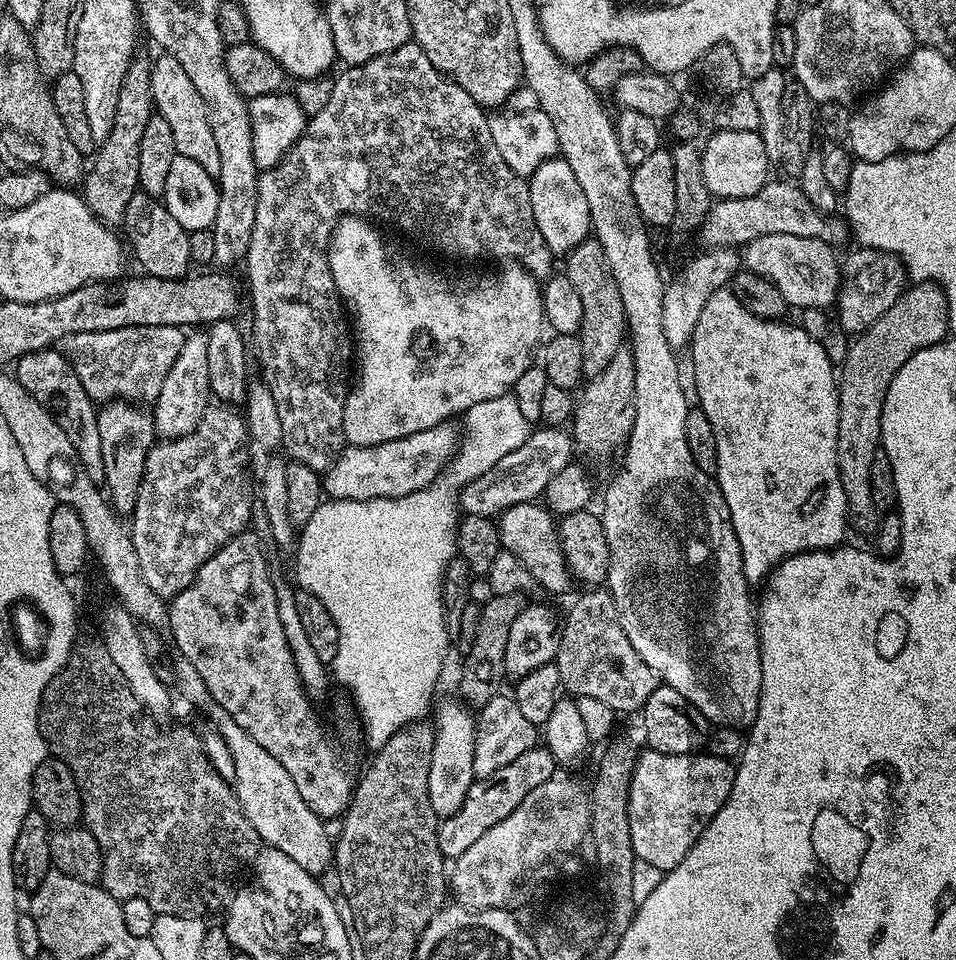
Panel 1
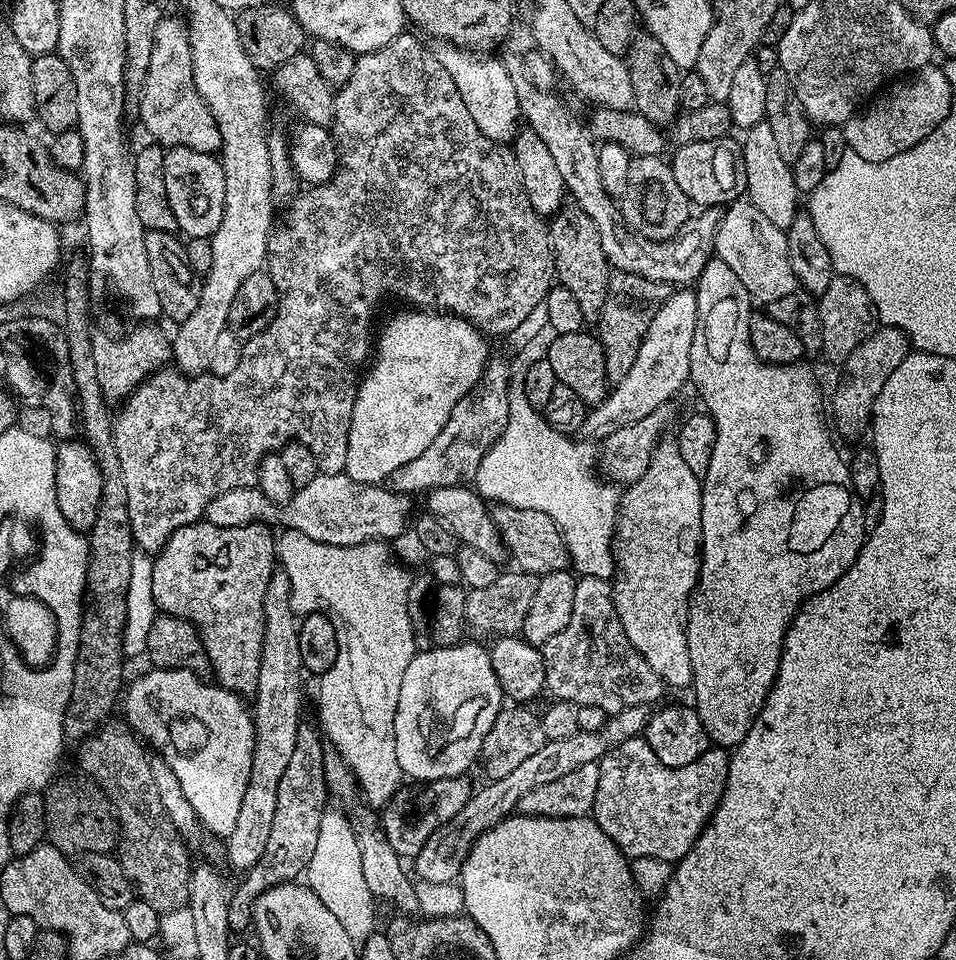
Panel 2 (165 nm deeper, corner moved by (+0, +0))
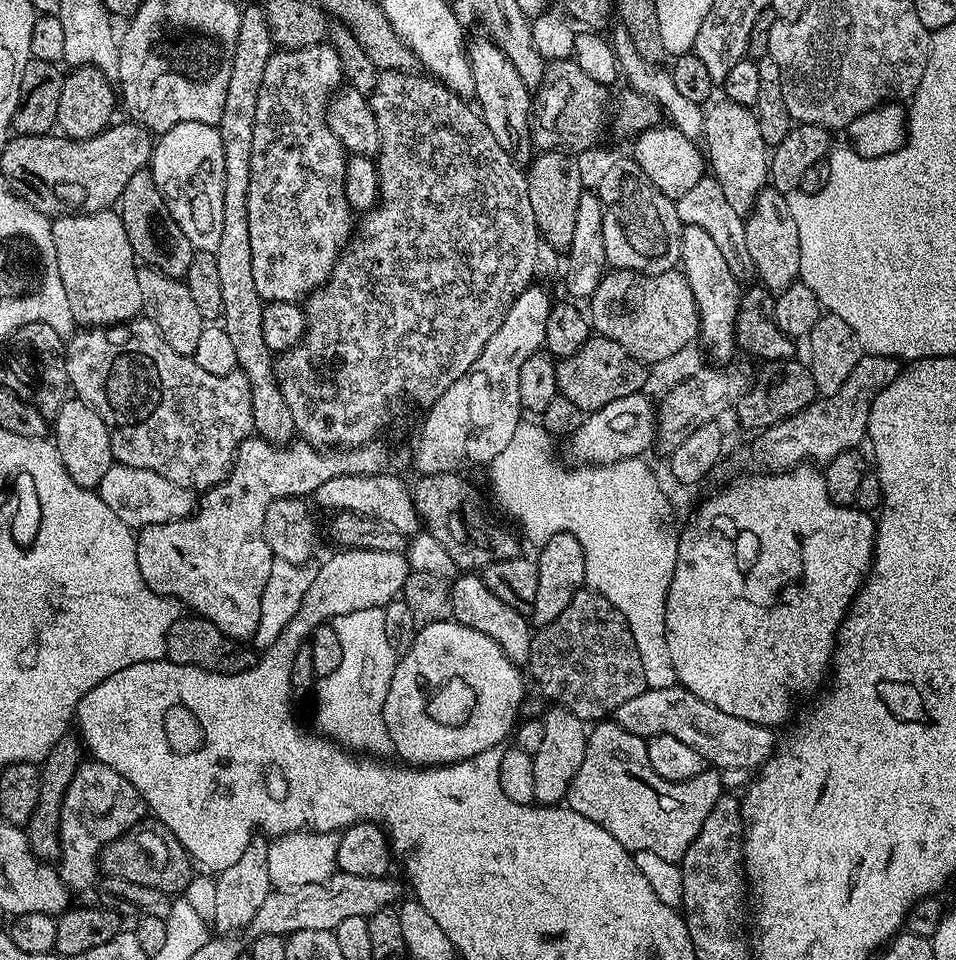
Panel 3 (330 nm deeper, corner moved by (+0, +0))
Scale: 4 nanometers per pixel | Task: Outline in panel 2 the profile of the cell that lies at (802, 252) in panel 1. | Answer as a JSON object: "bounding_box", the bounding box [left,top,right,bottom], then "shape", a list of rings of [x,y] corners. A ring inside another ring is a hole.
{"bounding_box":[714,198,798,306],"shape":[[[741,198],[723,209],[720,224],[716,227],[714,252],[719,260],[730,266],[730,270],[734,270],[734,274],[738,274],[749,297],[753,301],[761,300],[761,305],[767,306],[797,291],[798,283],[788,257],[787,231],[774,226],[774,222],[764,217],[762,210],[748,203],[747,199]]]}

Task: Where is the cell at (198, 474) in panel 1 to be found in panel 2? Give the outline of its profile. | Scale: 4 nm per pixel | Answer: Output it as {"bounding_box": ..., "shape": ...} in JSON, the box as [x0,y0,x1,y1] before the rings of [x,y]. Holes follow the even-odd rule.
{"bounding_box":[112,34,556,553],"shape":[[[401,34],[394,38],[394,42],[382,46],[382,50],[357,55],[350,82],[335,89],[330,131],[336,138],[336,172],[325,184],[313,184],[305,187],[304,193],[301,191],[293,195],[290,200],[292,205],[284,216],[284,224],[277,223],[272,235],[268,237],[266,271],[274,282],[276,313],[266,330],[243,341],[248,352],[242,350],[242,358],[238,358],[237,368],[225,376],[185,376],[175,367],[165,366],[143,380],[128,395],[127,400],[123,401],[121,408],[124,409],[118,414],[115,413],[112,421],[114,446],[118,450],[122,466],[122,482],[126,485],[132,539],[141,553],[161,552],[172,533],[179,528],[185,528],[187,524],[197,523],[205,515],[212,499],[232,488],[244,487],[248,472],[240,472],[240,452],[244,452],[244,468],[248,468],[248,428],[252,428],[252,420],[256,420],[260,428],[288,428],[289,441],[295,440],[306,445],[315,454],[318,462],[329,460],[332,464],[341,463],[341,454],[348,449],[350,418],[356,401],[356,389],[362,379],[360,363],[364,359],[367,361],[370,356],[370,341],[373,339],[372,307],[384,295],[397,296],[408,303],[405,305],[416,310],[439,310],[453,316],[461,316],[463,320],[492,337],[504,336],[507,332],[514,331],[519,324],[526,323],[528,315],[543,305],[548,291],[554,286],[556,267],[548,237],[548,224],[545,217],[537,214],[534,206],[530,206],[530,198],[526,198],[526,190],[520,181],[511,147],[501,146],[497,141],[486,138],[486,134],[482,134],[482,130],[474,126],[474,118],[470,118],[470,110],[466,110],[466,102],[462,102],[462,94],[458,94],[458,86],[454,86],[454,78],[446,74],[433,49],[426,48],[422,41],[408,35]],[[264,348],[268,348],[268,356],[260,356]],[[272,348],[276,348],[276,352],[272,352]],[[272,376],[280,376],[280,380],[276,380],[276,388],[280,388],[280,392],[276,392],[276,388],[268,388],[268,380],[272,380]],[[264,416],[268,416],[268,420],[264,420]]]}

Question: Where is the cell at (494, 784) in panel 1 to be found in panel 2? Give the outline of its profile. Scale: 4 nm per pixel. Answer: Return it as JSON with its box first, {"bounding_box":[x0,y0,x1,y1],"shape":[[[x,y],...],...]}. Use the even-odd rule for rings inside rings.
{"bounding_box":[378,775,474,858],"shape":[[[462,775],[430,780],[419,786],[404,786],[393,792],[392,797],[383,805],[384,813],[379,813],[378,824],[384,830],[386,842],[395,850],[397,856],[414,858],[418,850],[422,850],[426,838],[430,838],[434,830],[450,822],[450,818],[454,818],[454,814],[458,814],[458,810],[466,806],[474,791],[474,784],[468,779],[467,775]]]}

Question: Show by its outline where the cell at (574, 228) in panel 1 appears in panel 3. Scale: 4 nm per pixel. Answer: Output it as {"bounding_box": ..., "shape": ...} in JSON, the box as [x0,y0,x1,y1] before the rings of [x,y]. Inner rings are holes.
{"bounding_box":[468,38,534,165],"shape":[[[481,38],[471,41],[468,50],[468,61],[472,67],[472,90],[474,100],[477,100],[480,117],[485,126],[494,134],[498,146],[510,154],[515,164],[531,165],[534,159],[534,145],[532,142],[532,109],[534,96],[530,89],[522,82],[514,64],[492,40]]]}

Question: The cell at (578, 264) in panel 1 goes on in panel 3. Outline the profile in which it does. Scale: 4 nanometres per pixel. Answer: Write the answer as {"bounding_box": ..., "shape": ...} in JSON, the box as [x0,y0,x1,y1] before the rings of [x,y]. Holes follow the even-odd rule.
{"bounding_box":[527,150,586,250],"shape":[[[544,150],[533,159],[527,169],[530,206],[534,209],[534,222],[545,245],[553,244],[560,250],[567,249],[574,238],[574,222],[578,219],[578,198],[586,191],[580,177],[580,168],[573,157],[563,150]]]}

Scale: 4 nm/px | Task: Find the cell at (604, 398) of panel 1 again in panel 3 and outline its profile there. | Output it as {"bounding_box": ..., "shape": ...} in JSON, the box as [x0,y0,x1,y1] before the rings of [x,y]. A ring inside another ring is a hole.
{"bounding_box":[590,270,700,366],"shape":[[[623,270],[609,271],[600,279],[600,285],[596,287],[590,298],[591,304],[591,327],[599,335],[618,342],[618,346],[622,346],[622,350],[626,350],[626,354],[630,354],[645,366],[660,364],[663,360],[678,355],[691,340],[693,343],[700,334],[700,315],[696,299],[690,290],[688,280],[680,270],[663,272],[657,276],[645,276],[642,272]]]}

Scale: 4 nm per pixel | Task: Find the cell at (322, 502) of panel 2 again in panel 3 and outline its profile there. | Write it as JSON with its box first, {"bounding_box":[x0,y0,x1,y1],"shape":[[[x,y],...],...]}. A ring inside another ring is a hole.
{"bounding_box":[96,463,200,530],"shape":[[[117,463],[103,475],[96,493],[102,498],[102,502],[133,530],[184,520],[195,512],[200,497],[195,489],[182,487],[180,483],[164,478],[156,471],[126,467]]]}

